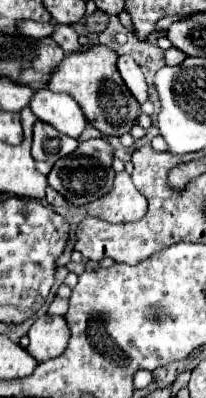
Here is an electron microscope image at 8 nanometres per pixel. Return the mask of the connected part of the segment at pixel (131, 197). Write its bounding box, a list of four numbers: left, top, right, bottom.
[87,172,147,224]

